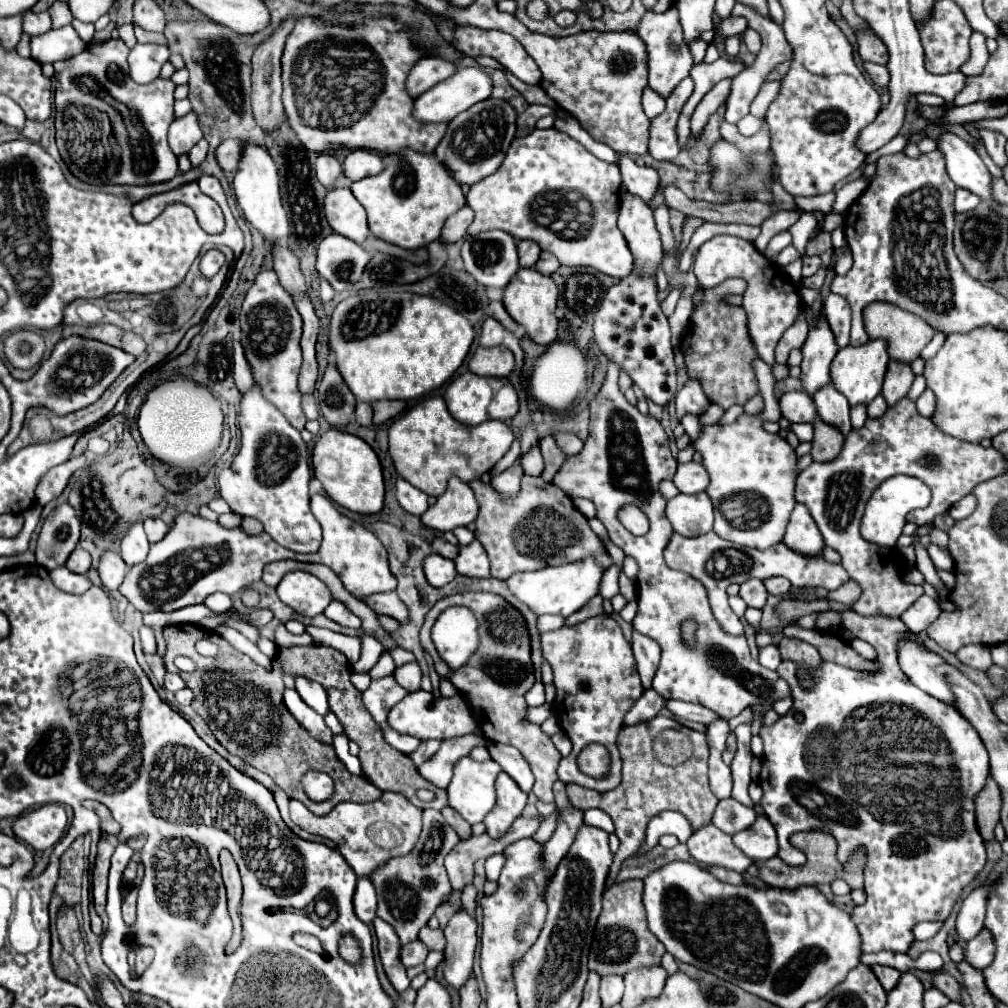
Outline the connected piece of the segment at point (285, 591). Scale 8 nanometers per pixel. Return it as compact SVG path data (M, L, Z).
M306 571L286 573L276 587L276 593L282 603L306 617L320 615L332 601L332 593L326 583Z

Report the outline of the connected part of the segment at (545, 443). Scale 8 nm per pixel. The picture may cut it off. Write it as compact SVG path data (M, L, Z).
M552 435L540 439L538 443L540 443L540 451L542 451L542 457L544 457L544 463L546 463L546 467L544 467L544 471L542 471L540 477L546 479L546 481L550 481L550 477L558 471L558 465L564 463L564 457L566 457L566 455L556 447Z

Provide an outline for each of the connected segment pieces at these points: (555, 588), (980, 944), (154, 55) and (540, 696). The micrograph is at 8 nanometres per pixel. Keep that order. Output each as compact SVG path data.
M588 557L576 563L564 563L556 567L544 567L538 571L514 573L506 579L506 585L516 599L520 599L524 605L528 605L534 611L534 615L540 617L550 613L550 615L568 617L578 609L582 609L598 593L598 583L602 573L604 569L592 557Z
M984 927L976 937L968 941L965 959L976 969L984 969L988 967L988 963L992 963L994 953L996 945L992 933L988 933L988 929Z
M136 43L136 47L130 51L128 57L130 77L134 77L136 83L154 81L160 75L160 67L164 65L164 61L168 61L168 57L170 57L168 45Z
M536 681L528 691L528 707L538 707L542 703L544 703L544 685L542 681Z

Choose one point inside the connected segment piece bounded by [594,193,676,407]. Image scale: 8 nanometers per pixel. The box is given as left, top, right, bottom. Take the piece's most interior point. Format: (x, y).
(630, 329)

